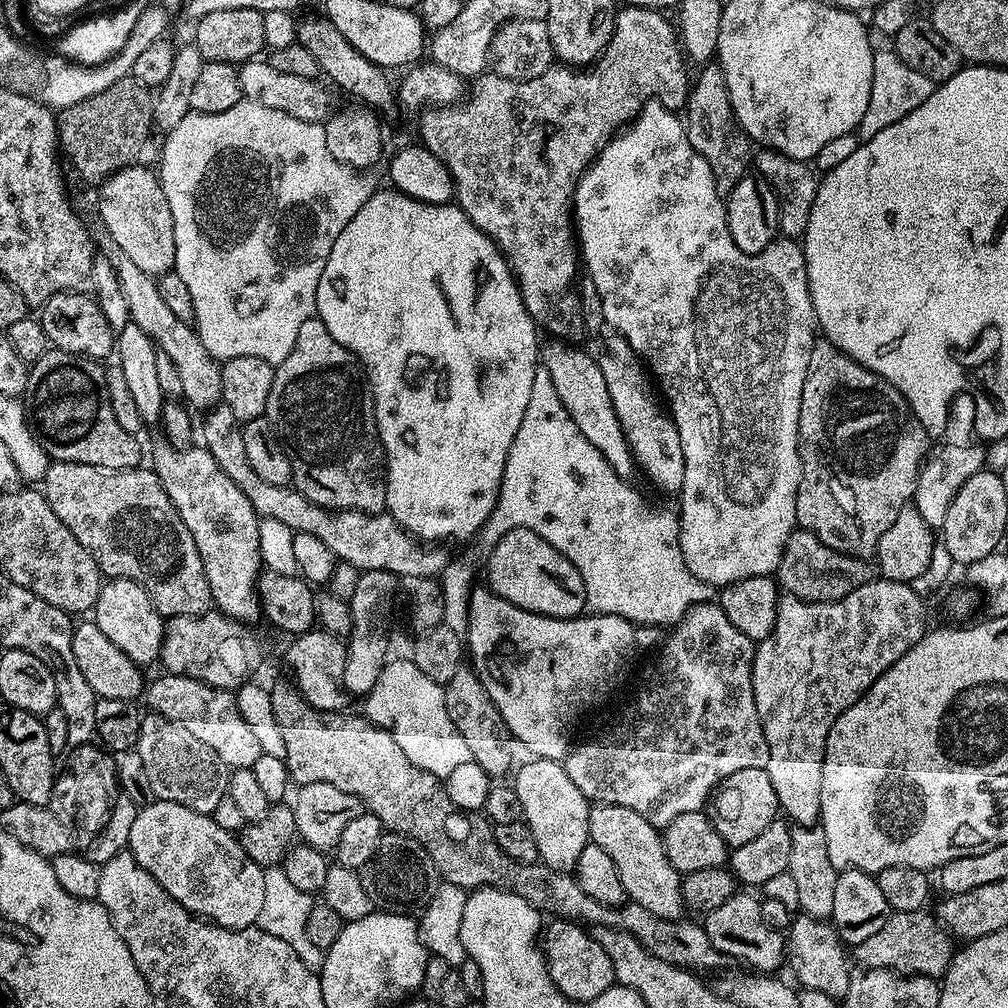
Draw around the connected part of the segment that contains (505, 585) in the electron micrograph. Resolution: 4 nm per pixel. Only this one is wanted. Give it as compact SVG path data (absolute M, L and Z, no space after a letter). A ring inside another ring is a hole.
M507 532L504 539L487 553L487 560L487 583L492 591L514 606L559 620L571 620L573 616L585 611L582 574L578 574L575 566L560 556L558 550L550 546L550 542L538 538L538 534Z

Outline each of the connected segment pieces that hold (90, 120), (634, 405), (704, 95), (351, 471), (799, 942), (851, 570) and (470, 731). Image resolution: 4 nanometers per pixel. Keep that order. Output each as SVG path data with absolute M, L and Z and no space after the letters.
M127 78L125 80L120 80L118 82L114 82L112 86L103 90L100 94L94 94L93 97L86 98L85 101L78 102L76 105L71 105L69 108L63 109L59 113L58 116L58 144L62 149L63 155L66 157L68 155L68 160L72 163L72 168L77 172L78 175L81 176L82 179L85 180L88 184L93 184L93 186L99 186L104 183L105 180L108 180L113 176L115 172L118 170L122 170L123 168L129 168L131 164L137 163L141 159L140 151L144 148L144 143L148 140L148 131L153 131L154 121L152 118L152 105L154 103L153 93L146 86L142 86L134 79Z
M612 334L609 337L604 344L604 353L599 353L598 359L602 375L606 378L606 390L610 390L610 402L614 402L614 414L618 414L618 422L622 424L626 442L632 451L632 459L637 469L648 475L654 487L672 494L679 493L686 478L686 458L682 454L676 424L658 399L644 361L621 336Z
M709 62L695 73L688 90L686 105L686 127L690 146L706 158L710 170L714 174L714 182L718 194L728 197L736 183L749 175L750 161L754 156L754 145L748 139L742 126L736 120L734 110L730 106L730 94L726 90L726 78L722 74L719 63Z
M305 318L296 332L294 346L275 365L275 370L266 418L290 458L292 484L296 491L310 502L338 512L358 510L383 513L388 489L386 457L384 449L380 447L380 434L376 431L372 389L368 386L368 378L360 361L332 337L321 320Z
M803 914L797 915L795 919L793 919L792 925L786 930L786 964L787 967L792 967L792 972L796 975L795 983L799 985L800 988L809 988L810 990L822 990L822 994L828 994L835 998L842 998L846 994L846 990L850 986L850 982L853 980L853 973L848 973L848 960L850 964L850 956L846 953L845 945L842 943L839 934L836 932L835 928L831 923L828 923L825 920L815 920L813 916L806 916Z
M793 530L786 538L786 546L774 576L787 595L811 604L829 604L831 600L846 598L846 594L858 590L858 586L869 584L874 579L874 568L867 559L847 556L826 546L812 532Z
M461 666L458 674L454 674L454 678L450 678L450 682L443 685L442 703L450 716L450 721L457 728L458 734L469 746L471 760L478 766L482 766L482 770L486 770L486 774L490 778L507 777L504 775L508 771L509 775L514 768L512 734L509 732L502 714L498 714L495 702L490 698L490 694L486 694L482 682L476 677L471 667Z

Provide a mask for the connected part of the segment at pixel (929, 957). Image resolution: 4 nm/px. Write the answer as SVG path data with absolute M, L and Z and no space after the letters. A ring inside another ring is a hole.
M928 910L892 912L876 934L854 946L854 960L861 964L861 969L885 968L897 976L943 977L953 953L953 937L945 932L944 925Z

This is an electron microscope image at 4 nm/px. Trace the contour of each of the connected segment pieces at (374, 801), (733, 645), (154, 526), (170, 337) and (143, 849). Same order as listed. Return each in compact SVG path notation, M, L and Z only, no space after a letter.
M287 679L280 680L270 688L270 706L274 710L274 718L278 722L278 730L282 730L282 738L286 741L284 761L288 767L288 779L293 785L299 786L310 782L326 782L330 786L338 786L338 790L346 790L346 794L354 794L367 811L384 823L389 833L399 834L408 840L416 840L436 863L436 871L445 881L454 886L467 890L478 888L505 888L507 892L518 894L530 902L541 914L562 920L583 922L588 926L603 926L605 928L621 928L628 932L638 942L650 950L662 962L670 962L679 968L686 968L689 972L705 974L704 972L719 973L720 967L726 964L726 957L710 942L703 923L691 924L688 918L678 920L663 920L658 914L650 914L650 910L642 910L642 906L631 902L619 908L611 908L602 902L594 902L578 886L575 875L567 872L555 872L542 863L519 864L510 859L502 850L498 850L498 842L492 837L493 825L487 819L476 814L461 812L450 802L442 780L424 769L420 769L410 762L406 754L395 742L391 733L382 729L363 715L351 716L351 711L323 712L310 706L302 698L302 694L295 684Z
M705 602L696 604L683 616L671 629L668 637L663 637L658 651L655 653L656 661L652 664L652 669L648 672L648 677L644 680L644 685L636 692L636 697L628 704L628 709L620 716L620 721L609 730L605 736L600 736L597 740L588 740L585 744L580 744L571 749L564 757L562 763L566 774L570 774L570 782L582 790L582 794L593 805L613 804L614 806L626 806L626 810L635 810L642 814L646 822L650 822L654 827L663 830L678 814L690 814L699 812L709 803L710 797L715 793L716 787L721 780L730 778L730 774L738 774L738 770L750 770L751 768L767 768L770 750L766 746L766 734L762 730L762 722L758 718L758 706L754 702L754 686L752 685L752 653L754 651L754 641L746 638L738 626L733 626L726 614L722 614L719 603Z
M57 460L48 465L42 481L42 491L46 502L50 502L50 510L54 510L54 514L58 514L58 518L62 518L62 526L66 526L66 530L70 530L70 534L74 534L74 538L78 538L78 542L82 542L82 546L86 546L88 553L96 559L96 564L101 573L113 580L129 580L138 586L142 586L142 590L146 590L150 602L160 612L161 616L165 618L169 616L200 616L213 607L210 586L206 582L206 574L202 566L202 558L198 554L198 546L194 546L194 534L190 534L190 530L186 530L186 522L182 522L174 502L170 502L162 482L157 478L151 467L137 466L135 468L114 470L102 466L86 466L78 462Z
M118 250L106 256L108 263L114 266L118 274L118 282L122 286L122 294L126 296L126 306L131 323L136 324L148 337L158 345L159 351L170 362L174 362L182 381L182 397L193 409L207 410L222 400L222 374L220 364L208 352L206 346L202 346L200 335L189 321L182 318L174 318L170 306L162 299L157 277L146 274L146 270L138 270L138 265L130 262L126 254Z
M155 799L137 811L130 826L127 851L131 852L138 866L142 866L142 870L153 876L158 886L174 898L174 902L181 904L192 915L220 928L250 928L259 921L266 887L265 869L260 868L258 862L242 850L239 839L218 826L209 813L178 806L178 802Z

